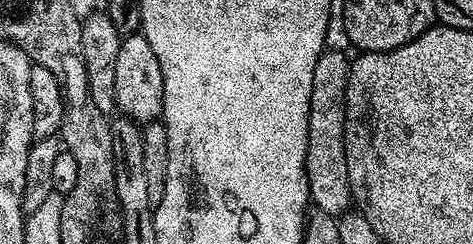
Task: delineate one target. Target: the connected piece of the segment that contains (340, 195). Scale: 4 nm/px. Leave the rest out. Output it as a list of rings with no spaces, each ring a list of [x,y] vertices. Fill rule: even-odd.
[[[322,52],[319,62],[315,62],[315,78],[311,78],[311,98],[307,114],[305,173],[309,183],[309,198],[313,208],[323,210],[335,218],[350,211],[353,204],[345,153],[345,95],[351,63],[350,57],[347,57],[345,52]]]

